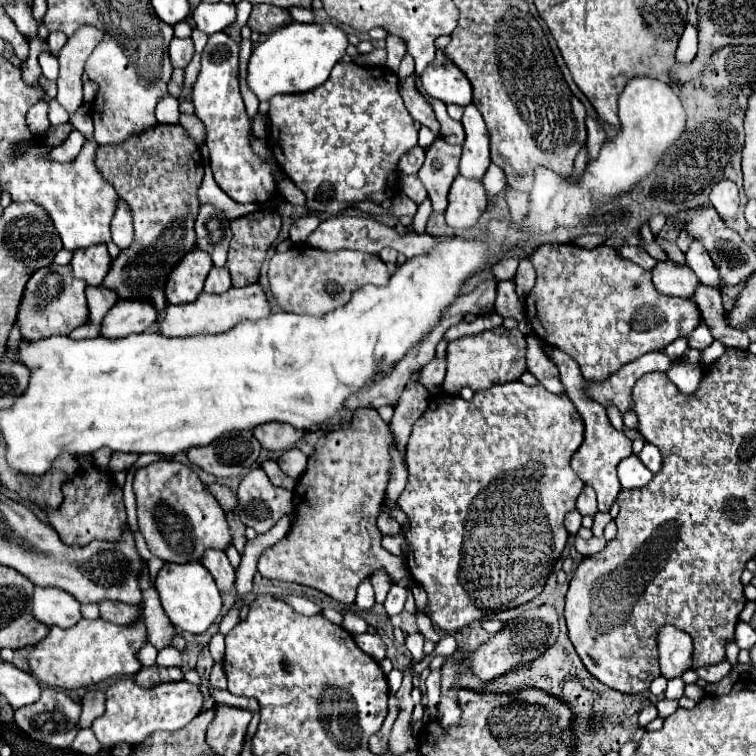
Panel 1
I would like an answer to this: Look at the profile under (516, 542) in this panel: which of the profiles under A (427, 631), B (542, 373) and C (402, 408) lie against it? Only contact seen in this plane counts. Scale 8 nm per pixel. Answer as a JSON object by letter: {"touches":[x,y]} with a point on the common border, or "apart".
{"A":{"touches":[432,622]},"B":{"touches":[550,391]},"C":{"touches":[414,423]}}

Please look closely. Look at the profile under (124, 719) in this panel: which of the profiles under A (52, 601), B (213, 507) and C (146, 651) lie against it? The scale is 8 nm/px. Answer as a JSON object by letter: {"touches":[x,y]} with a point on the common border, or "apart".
{"A":"apart","B":"apart","C":"apart"}

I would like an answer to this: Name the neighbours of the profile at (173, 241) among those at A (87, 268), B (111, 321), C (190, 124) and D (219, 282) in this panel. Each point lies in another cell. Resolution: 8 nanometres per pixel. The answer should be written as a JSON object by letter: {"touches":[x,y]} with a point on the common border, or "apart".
{"A":{"touches":[108,272]},"B":{"touches":[145,299]},"C":{"touches":[188,135]},"D":"apart"}

